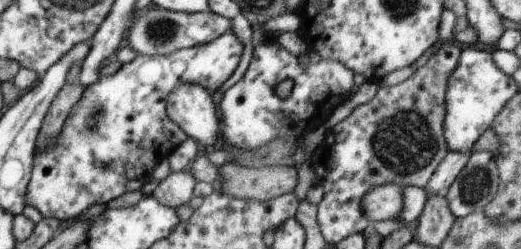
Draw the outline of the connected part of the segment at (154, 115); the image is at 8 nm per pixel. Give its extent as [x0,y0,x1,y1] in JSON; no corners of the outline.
[25,31,243,221]

